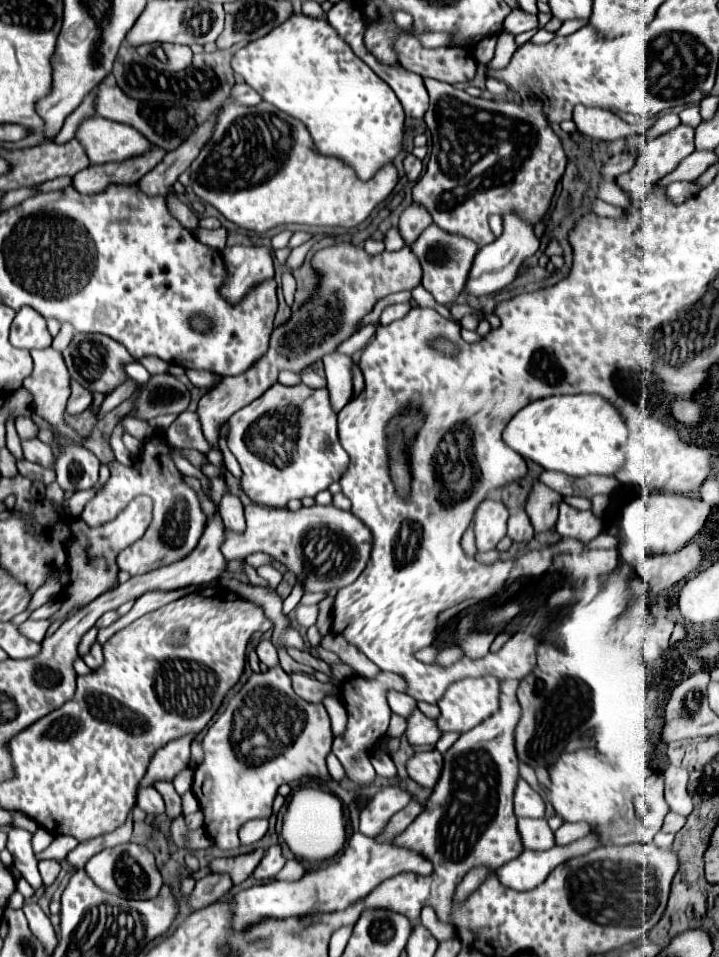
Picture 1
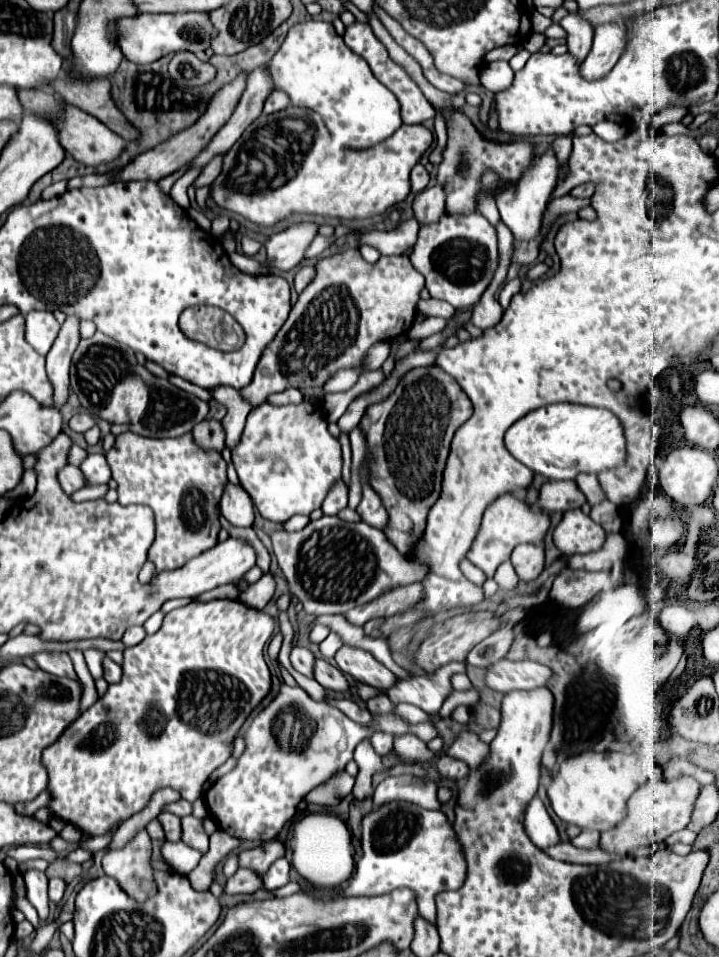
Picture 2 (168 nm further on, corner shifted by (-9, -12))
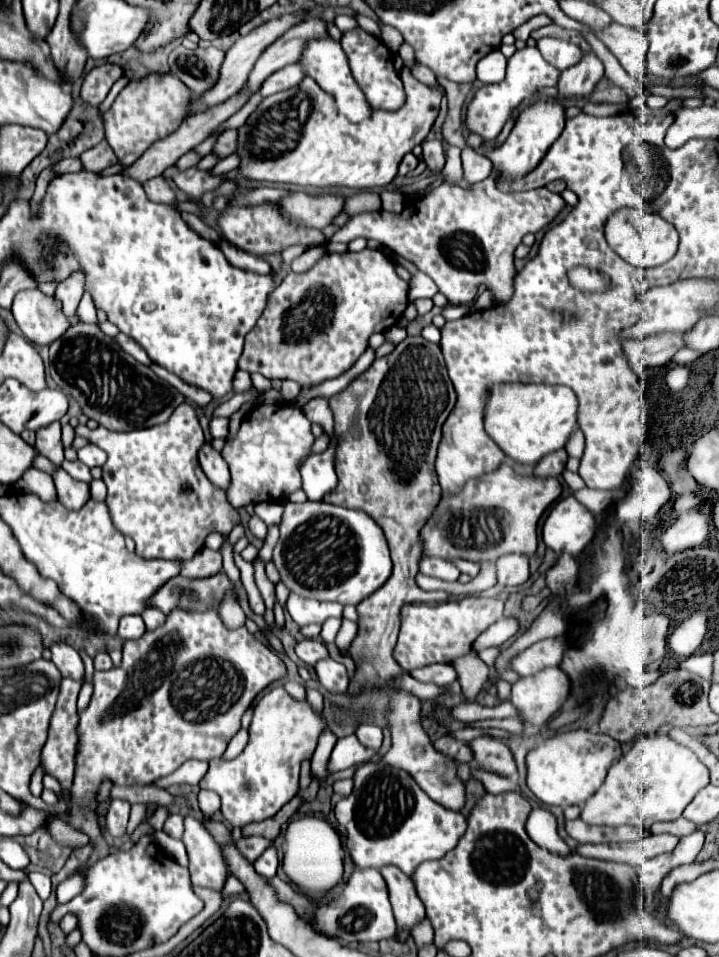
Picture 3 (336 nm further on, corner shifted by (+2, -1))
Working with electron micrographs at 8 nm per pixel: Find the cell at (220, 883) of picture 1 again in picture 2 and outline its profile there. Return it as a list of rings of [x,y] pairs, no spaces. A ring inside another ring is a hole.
[[[239,868],[239,870],[227,880],[223,892],[225,892],[225,894],[231,894],[231,896],[235,896],[235,894],[253,894],[253,892],[255,892],[257,888],[261,888],[261,886],[263,886],[263,882],[261,882],[261,878],[259,878],[255,872],[245,870],[245,868]]]

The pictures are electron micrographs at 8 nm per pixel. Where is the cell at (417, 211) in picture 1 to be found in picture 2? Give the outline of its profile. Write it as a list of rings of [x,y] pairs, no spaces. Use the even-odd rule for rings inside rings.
[[[441,186],[425,188],[413,200],[413,210],[419,226],[439,222],[441,214],[445,214],[445,192]]]

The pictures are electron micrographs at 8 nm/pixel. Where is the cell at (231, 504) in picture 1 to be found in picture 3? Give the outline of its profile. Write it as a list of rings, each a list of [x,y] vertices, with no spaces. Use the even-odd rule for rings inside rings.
[[[208,441],[204,443],[204,447],[198,451],[198,461],[200,461],[200,467],[204,469],[206,477],[220,489],[228,489],[230,485],[230,471],[228,471],[228,465],[226,461],[222,459],[220,451],[216,451]]]

